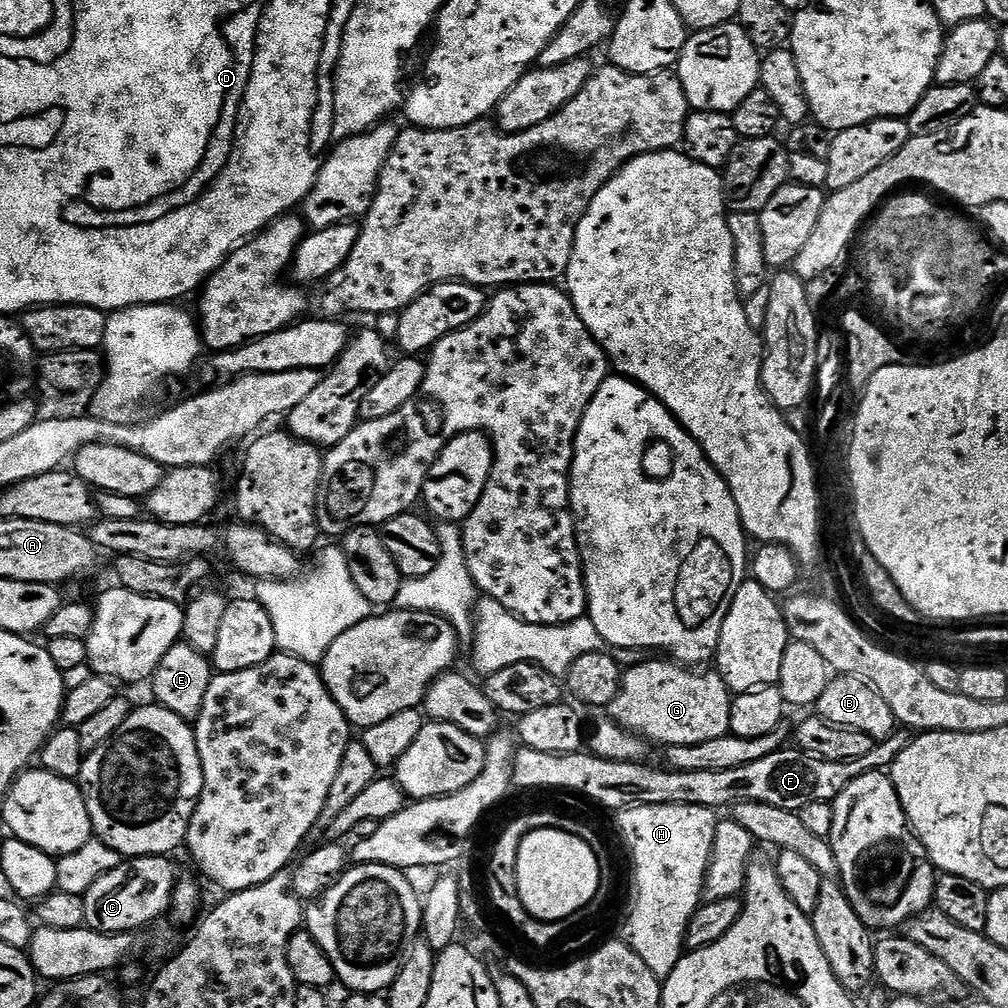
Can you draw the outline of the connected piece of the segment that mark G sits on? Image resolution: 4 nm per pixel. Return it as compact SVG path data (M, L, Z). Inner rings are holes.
M644 658L640 663L623 669L620 689L614 702L608 705L607 715L623 728L631 728L636 735L643 736L645 741L659 746L698 746L698 742L714 742L714 738L729 735L732 730L730 710L734 696L719 671L693 670L668 658L656 659L660 660Z

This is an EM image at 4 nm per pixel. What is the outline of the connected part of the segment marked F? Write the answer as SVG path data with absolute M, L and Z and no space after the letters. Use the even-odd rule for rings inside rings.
M897 730L893 736L879 741L866 758L854 758L846 762L830 762L817 756L788 746L774 754L766 754L766 758L758 758L758 762L750 762L746 766L738 766L735 770L678 770L661 766L651 768L648 762L614 762L603 760L600 756L593 756L587 751L571 752L570 754L542 754L542 750L530 750L517 747L516 757L512 763L512 783L519 788L561 788L564 792L585 792L596 804L604 808L641 808L641 806L702 806L713 810L727 809L742 802L766 802L766 806L778 806L782 810L799 812L802 806L810 806L810 802L832 802L854 778L867 772L879 772L891 769L898 754L906 750L910 736L907 731Z

